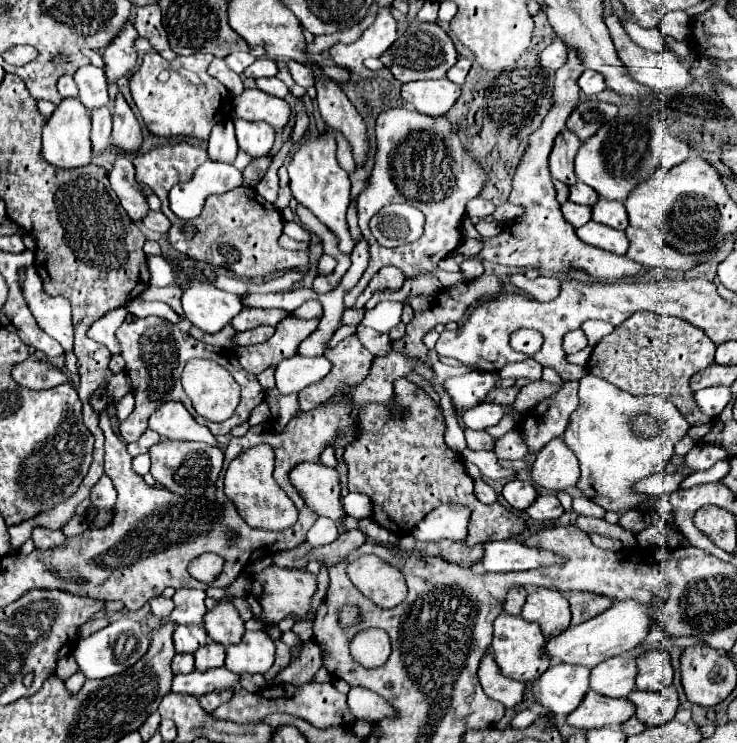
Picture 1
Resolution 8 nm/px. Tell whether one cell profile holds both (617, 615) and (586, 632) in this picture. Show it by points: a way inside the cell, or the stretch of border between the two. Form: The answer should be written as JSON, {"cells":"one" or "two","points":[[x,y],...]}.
{"cells":"one","points":[[602,632]]}

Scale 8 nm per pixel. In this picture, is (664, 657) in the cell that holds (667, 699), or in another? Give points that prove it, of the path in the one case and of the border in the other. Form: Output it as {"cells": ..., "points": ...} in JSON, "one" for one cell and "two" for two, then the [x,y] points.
{"cells":"two","points":[[636,689],[646,692],[660,692],[660,690],[663,690],[664,688],[670,687],[672,685]]}

